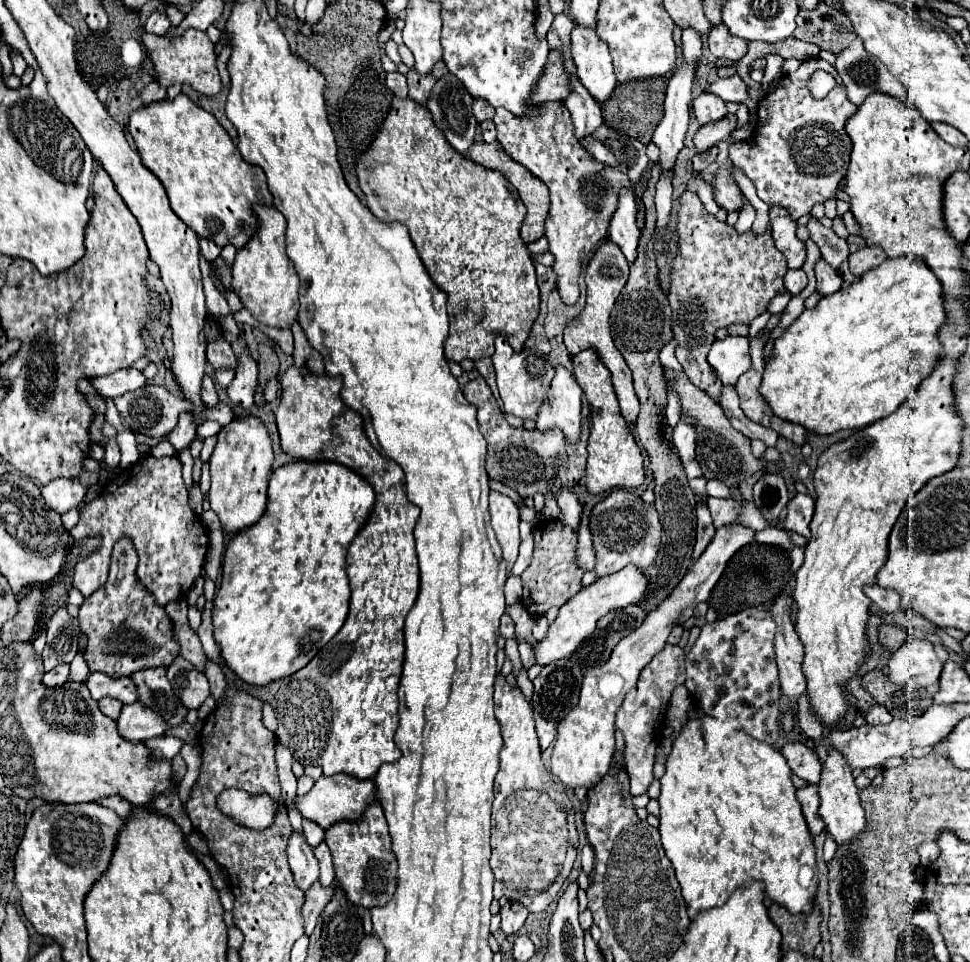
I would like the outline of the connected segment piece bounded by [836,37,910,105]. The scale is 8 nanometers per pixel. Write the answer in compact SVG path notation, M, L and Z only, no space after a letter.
M858 37L836 57L836 69L848 89L848 99L854 105L860 105L866 95L874 91L884 91L902 99L904 103L910 103L910 99L906 99L906 89L902 87L902 83L898 83L894 75L890 75L882 61L874 59L862 47L862 41Z

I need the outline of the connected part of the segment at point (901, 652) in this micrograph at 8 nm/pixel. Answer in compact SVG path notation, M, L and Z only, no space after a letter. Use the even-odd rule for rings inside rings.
M906 639L898 651L888 659L888 677L898 685L928 687L938 681L942 663L934 653L934 645L928 639Z

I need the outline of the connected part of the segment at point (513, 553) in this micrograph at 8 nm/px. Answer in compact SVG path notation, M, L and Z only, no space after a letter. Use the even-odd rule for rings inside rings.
M490 491L490 515L492 515L492 529L498 537L498 543L502 547L502 555L508 564L507 573L509 575L512 565L518 557L520 511L510 497L506 497L498 491Z

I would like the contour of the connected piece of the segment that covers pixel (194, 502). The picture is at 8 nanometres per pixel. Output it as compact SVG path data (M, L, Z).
M192 483L192 489L190 489L190 507L198 515L202 513L202 491L200 491L200 485L198 483Z

